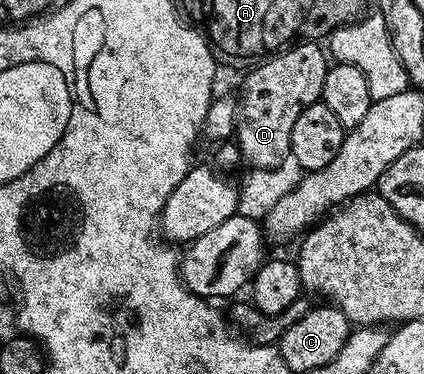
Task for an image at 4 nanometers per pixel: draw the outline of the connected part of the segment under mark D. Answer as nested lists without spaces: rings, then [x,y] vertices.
[[[316,42],[297,43],[253,67],[256,69],[244,80],[244,93],[239,93],[238,96],[238,123],[234,133],[240,146],[241,156],[248,164],[250,162],[249,165],[253,169],[274,168],[283,162],[288,153],[291,153],[294,122],[298,122],[298,114],[302,114],[306,106],[320,100],[322,82],[326,78],[329,67],[330,60],[325,49]]]

